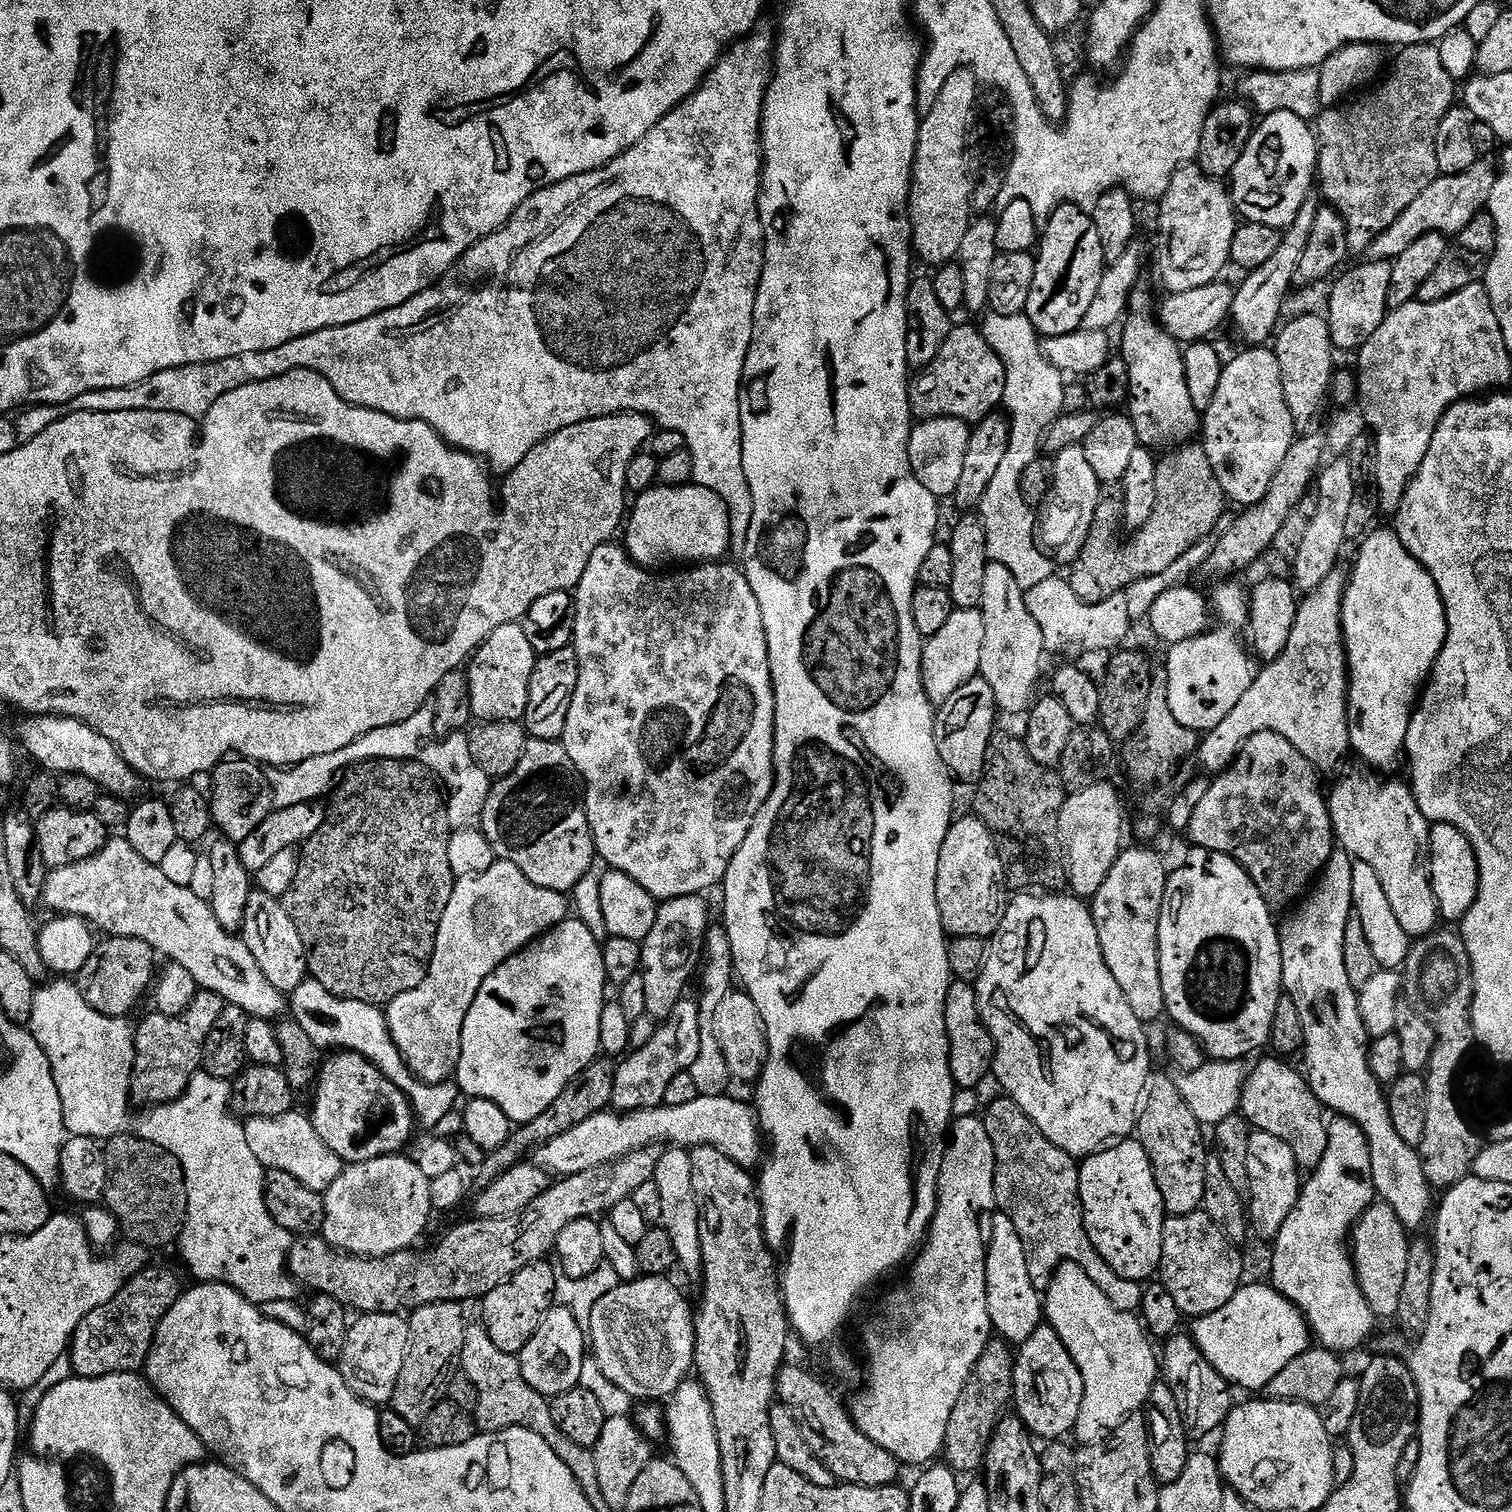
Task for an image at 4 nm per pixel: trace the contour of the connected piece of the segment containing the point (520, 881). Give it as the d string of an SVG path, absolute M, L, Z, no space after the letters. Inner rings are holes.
M497 859L490 870L457 879L454 894L450 894L450 906L446 906L446 914L442 914L442 926L438 926L438 938L426 978L414 990L398 994L398 998L394 998L386 1008L392 1038L414 1076L430 1085L451 1081L455 1077L462 1054L463 1023L486 978L516 952L569 916L570 900L565 893L538 886L509 860Z

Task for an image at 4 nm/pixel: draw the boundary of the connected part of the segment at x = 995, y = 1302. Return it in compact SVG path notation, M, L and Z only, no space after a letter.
M1003 1214L993 1215L990 1220L986 1290L993 1329L1009 1345L1019 1346L1026 1343L1030 1334L1034 1334L1034 1330L1038 1330L1045 1319L1044 1302L1041 1289L1036 1288L1030 1278L1028 1252L1024 1248L1024 1240L1012 1219Z

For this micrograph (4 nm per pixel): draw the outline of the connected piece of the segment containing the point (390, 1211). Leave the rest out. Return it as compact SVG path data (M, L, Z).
M404 1154L374 1158L370 1162L349 1164L334 1183L323 1193L324 1227L322 1235L328 1243L351 1256L389 1256L395 1252L411 1249L412 1244L424 1232L428 1219L434 1216L430 1186L432 1182L422 1174L415 1159Z

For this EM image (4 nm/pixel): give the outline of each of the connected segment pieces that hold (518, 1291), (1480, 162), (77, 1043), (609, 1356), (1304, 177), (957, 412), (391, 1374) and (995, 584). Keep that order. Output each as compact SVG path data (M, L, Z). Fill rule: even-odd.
M547 1259L534 1262L530 1266L522 1266L518 1274L508 1277L498 1285L490 1294L482 1297L484 1304L484 1329L494 1338L494 1344L503 1352L518 1354L538 1334L538 1326L546 1318L546 1314L554 1307L557 1299L558 1272L548 1265ZM556 1271L556 1272L555 1272Z
M1477 159L1476 164L1462 174L1437 176L1434 182L1430 182L1430 186L1426 186L1426 190L1422 190L1422 194L1418 194L1418 198L1414 198L1414 202L1410 202L1410 206L1406 206L1406 210L1396 219L1394 226L1390 226L1371 244L1367 255L1373 260L1391 262L1406 250L1410 250L1410 246L1414 246L1414 242L1418 242L1418 238L1426 234L1455 234L1470 226L1473 218L1487 209L1490 190L1494 190L1496 181L1497 165L1487 164L1484 160L1487 159Z
M56 978L51 982L45 983L43 986L37 987L36 997L34 998L34 1010L32 1011L32 1019L30 1021L31 1031L36 1037L36 1041L44 1047L46 1058L50 1058L50 1066L54 1074L54 1080L58 1086L58 1092L62 1098L62 1108L64 1110L64 1126L72 1136L94 1136L97 1138L111 1138L119 1136L125 1131L124 1128L128 1124L128 1104L130 1105L130 1097L132 1095L132 1067L136 1061L136 1028L128 1025L129 1022L122 1016L107 1016L98 1010L94 1010L94 1006L88 1004L88 1000L80 991L79 983L70 981L68 978Z
M644 1274L635 1280L621 1282L617 1288L610 1290L602 1299L594 1306L592 1321L590 1323L590 1348L596 1351L596 1356L600 1360L616 1360L616 1373L613 1374L612 1380L625 1392L628 1396L641 1396L644 1402L660 1402L665 1398L671 1397L676 1392L684 1380L689 1379L690 1373L693 1371L696 1363L696 1320L694 1319L694 1308L688 1305L686 1297L680 1293L680 1288L676 1284L668 1281L669 1277L664 1274Z
M1276 112L1265 115L1259 123L1255 125L1251 138L1248 139L1246 150L1242 150L1242 158L1238 158L1238 166L1234 166L1230 177L1230 191L1232 193L1232 202L1236 205L1236 211L1245 221L1261 224L1262 226L1270 226L1277 230L1286 230L1298 218L1298 214L1302 210L1302 206L1310 199L1311 188L1314 188L1314 177L1318 172L1318 137L1314 131L1313 125L1309 121L1304 120L1296 113Z
M964 324L953 327L938 358L930 362L911 381L908 389L913 417L917 421L934 418L958 418L975 426L1001 407L1004 398L1004 363L986 342L979 327Z
M369 1312L348 1329L346 1350L342 1350L338 1367L344 1381L373 1406L384 1406L391 1401L394 1386L398 1386L398 1374L402 1374L406 1362L408 1345L412 1343L412 1325L402 1317L395 1312Z
M989 563L982 611L986 622L986 642L982 648L980 676L990 682L990 690L994 690L996 695L996 707L1001 713L1027 713L1034 703L1036 683L1044 668L1046 637L1028 608L1025 589L1020 587L1006 566Z

